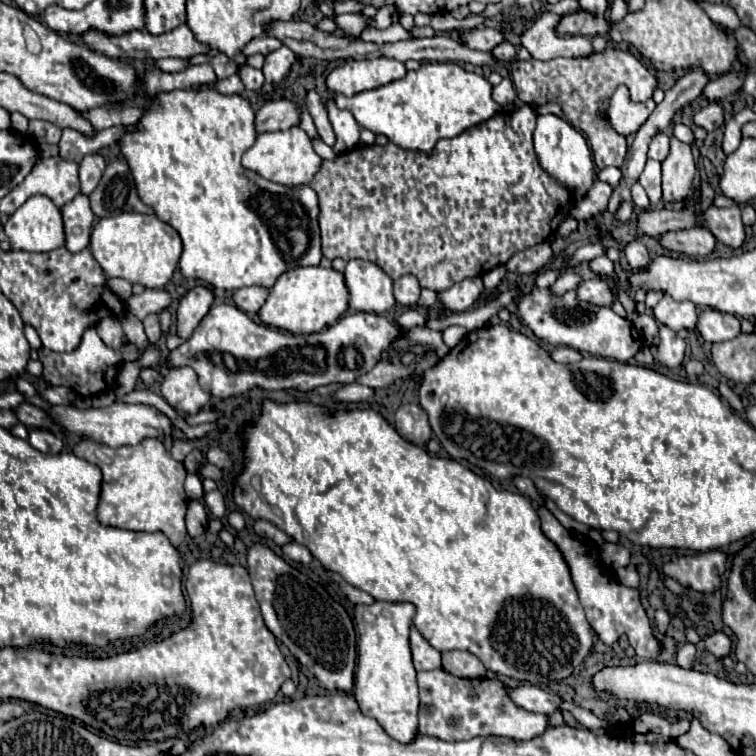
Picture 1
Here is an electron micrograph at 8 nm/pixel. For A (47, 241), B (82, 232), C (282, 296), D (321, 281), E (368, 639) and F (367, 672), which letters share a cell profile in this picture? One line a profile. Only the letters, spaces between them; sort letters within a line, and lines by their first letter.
A
B
C D
E F

